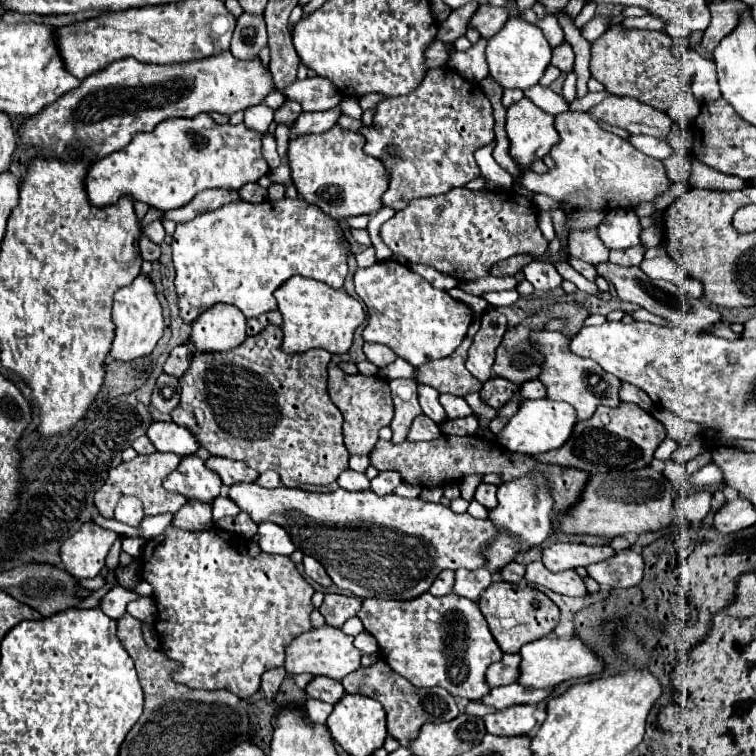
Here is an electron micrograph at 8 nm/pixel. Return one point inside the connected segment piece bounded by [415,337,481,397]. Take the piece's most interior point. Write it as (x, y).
(449, 375)

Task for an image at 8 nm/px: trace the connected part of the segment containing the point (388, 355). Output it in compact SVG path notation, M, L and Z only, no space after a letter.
M365 343L363 351L365 351L367 359L371 363L375 363L379 369L387 367L389 363L393 363L397 359L397 355L387 345L379 345L379 343Z

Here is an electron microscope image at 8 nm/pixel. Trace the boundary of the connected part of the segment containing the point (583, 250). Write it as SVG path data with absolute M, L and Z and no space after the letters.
M575 229L569 235L569 255L597 265L609 259L609 249L597 239L597 229Z

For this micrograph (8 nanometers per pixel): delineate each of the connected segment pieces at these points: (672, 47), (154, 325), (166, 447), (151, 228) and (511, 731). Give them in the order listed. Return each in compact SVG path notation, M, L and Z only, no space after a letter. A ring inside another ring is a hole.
M611 25L591 45L591 75L605 85L611 95L635 97L653 109L667 111L681 93L681 47L663 31L639 31Z
M139 273L137 279L119 289L113 297L113 323L115 323L115 341L111 347L113 359L119 361L133 361L137 357L145 357L153 351L157 341L163 337L163 307L161 301L157 299L157 287L153 281Z
M153 421L147 429L147 437L155 443L157 451L171 451L181 457L195 453L199 447L195 437L173 421Z
M153 221L151 225L147 225L147 227L143 229L143 233L145 233L151 241L155 241L155 243L163 243L163 239L165 239L165 229L163 229L163 225L161 225L159 221Z
M513 705L493 715L485 715L485 727L493 735L527 735L535 729L535 705Z

